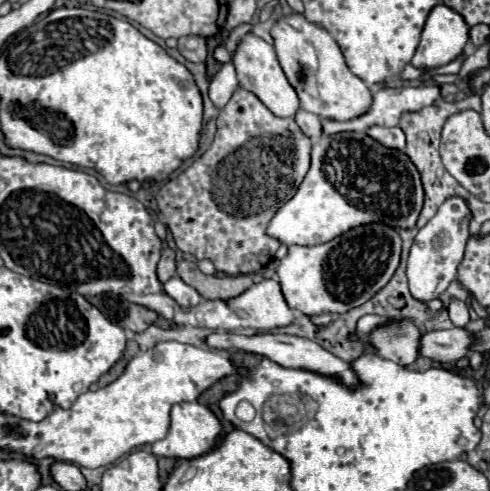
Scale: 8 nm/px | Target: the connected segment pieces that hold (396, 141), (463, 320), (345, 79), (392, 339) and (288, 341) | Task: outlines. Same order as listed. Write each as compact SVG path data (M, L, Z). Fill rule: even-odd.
M370 127L368 135L388 149L404 149L404 133L400 127Z
M450 299L448 315L450 315L450 321L452 321L456 327L464 327L464 325L470 321L468 305L466 305L464 301L458 301L458 299Z
M290 13L280 17L270 33L274 37L280 67L298 93L302 109L336 121L348 121L368 111L372 103L370 89L348 69L338 43L328 31L324 31L324 27L306 21L300 13Z
M394 319L368 335L368 343L378 349L378 355L398 365L410 365L418 357L418 341L422 331L412 319Z
M212 333L208 337L208 345L214 349L226 349L230 353L236 351L246 351L246 353L258 353L264 355L276 363L280 363L282 367L292 367L292 369L308 369L308 371L316 371L322 375L330 375L330 377L338 377L344 385L352 387L358 383L354 371L350 369L350 363L338 359L336 355L328 353L324 347L320 347L316 341L310 339L302 339L302 337L294 337L294 335L280 335L280 333L262 333L262 335L244 335L244 333Z

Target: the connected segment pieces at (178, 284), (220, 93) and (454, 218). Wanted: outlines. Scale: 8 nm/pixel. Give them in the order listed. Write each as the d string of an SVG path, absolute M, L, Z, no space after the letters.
M172 277L170 281L166 281L166 283L164 283L164 291L166 291L176 303L180 303L180 305L184 305L184 307L198 305L198 303L202 301L200 293L198 293L194 287L186 285L180 277Z
M226 63L212 79L210 79L210 87L208 87L208 95L212 99L212 103L222 109L232 93L236 91L238 87L238 79L236 79L236 71L234 71L234 65L232 63Z
M452 197L418 231L418 235L414 237L414 243L412 243L412 249L410 249L410 257L408 257L408 267L406 267L410 295L416 301L428 303L428 301L436 299L454 281L456 269L458 269L458 265L460 265L460 261L464 257L466 241L470 237L468 223L470 223L470 211L468 211L466 201L460 199L460 197Z

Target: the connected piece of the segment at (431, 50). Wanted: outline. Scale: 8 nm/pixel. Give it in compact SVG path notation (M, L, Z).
M436 5L424 25L420 45L412 57L416 69L436 69L458 55L468 41L468 25L464 19L446 5Z

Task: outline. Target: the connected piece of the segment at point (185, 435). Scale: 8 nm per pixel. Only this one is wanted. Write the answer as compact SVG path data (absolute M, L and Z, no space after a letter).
M198 401L192 403L176 403L170 411L170 429L168 435L162 441L156 441L152 445L152 453L156 457L176 457L176 459L192 459L192 457L200 457L204 453L208 453L218 437L220 437L222 425L216 419L216 415L206 407L200 405Z

